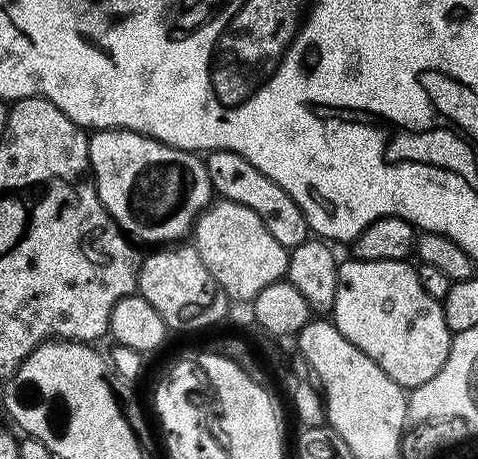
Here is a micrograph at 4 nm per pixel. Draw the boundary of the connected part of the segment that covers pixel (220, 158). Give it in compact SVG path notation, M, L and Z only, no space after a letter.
M208 151L205 162L212 192L220 200L253 209L253 213L261 217L261 225L265 225L265 229L269 229L269 234L283 247L288 249L296 247L309 237L305 213L301 213L293 197L289 197L289 193L285 193L285 189L281 189L277 181L265 177L265 173L257 169L257 165L249 165L245 157L232 151Z

